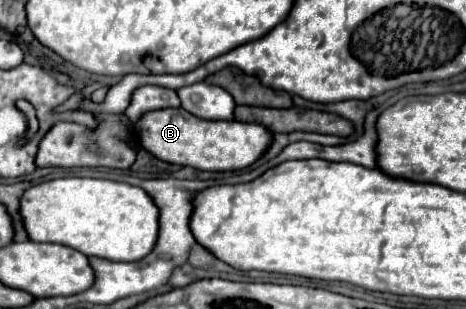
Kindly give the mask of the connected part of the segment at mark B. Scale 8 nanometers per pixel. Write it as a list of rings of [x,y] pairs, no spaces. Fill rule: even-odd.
[[[182,107],[160,109],[144,113],[136,123],[136,137],[142,149],[150,151],[154,157],[174,163],[190,165],[200,171],[238,171],[252,165],[272,143],[270,131],[262,125],[242,123],[242,121],[206,121],[190,115]]]

